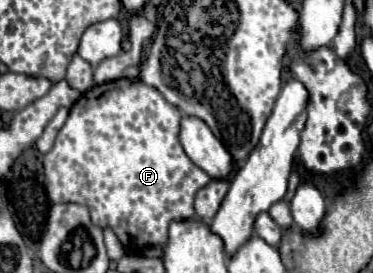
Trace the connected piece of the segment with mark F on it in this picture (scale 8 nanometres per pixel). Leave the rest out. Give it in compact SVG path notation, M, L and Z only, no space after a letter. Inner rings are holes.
M122 77L94 85L70 107L70 115L58 131L52 151L44 155L46 191L50 201L86 205L90 209L92 223L102 229L110 227L126 251L142 251L152 245L166 247L168 225L178 219L194 217L194 195L210 181L210 177L188 159L180 145L180 119L182 113L178 107L168 103L158 89L142 83L140 79Z

